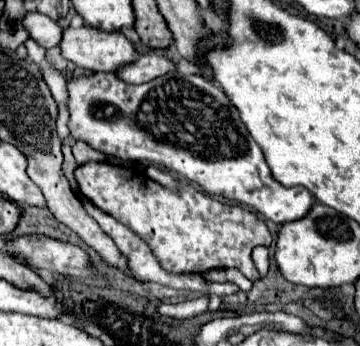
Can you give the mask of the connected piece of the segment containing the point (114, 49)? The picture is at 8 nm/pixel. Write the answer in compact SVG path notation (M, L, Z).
M91 26L65 28L59 50L61 50L63 58L71 60L75 66L85 68L89 72L113 72L119 66L133 62L133 58L135 58L133 44L121 32L103 32L103 30L97 30Z

